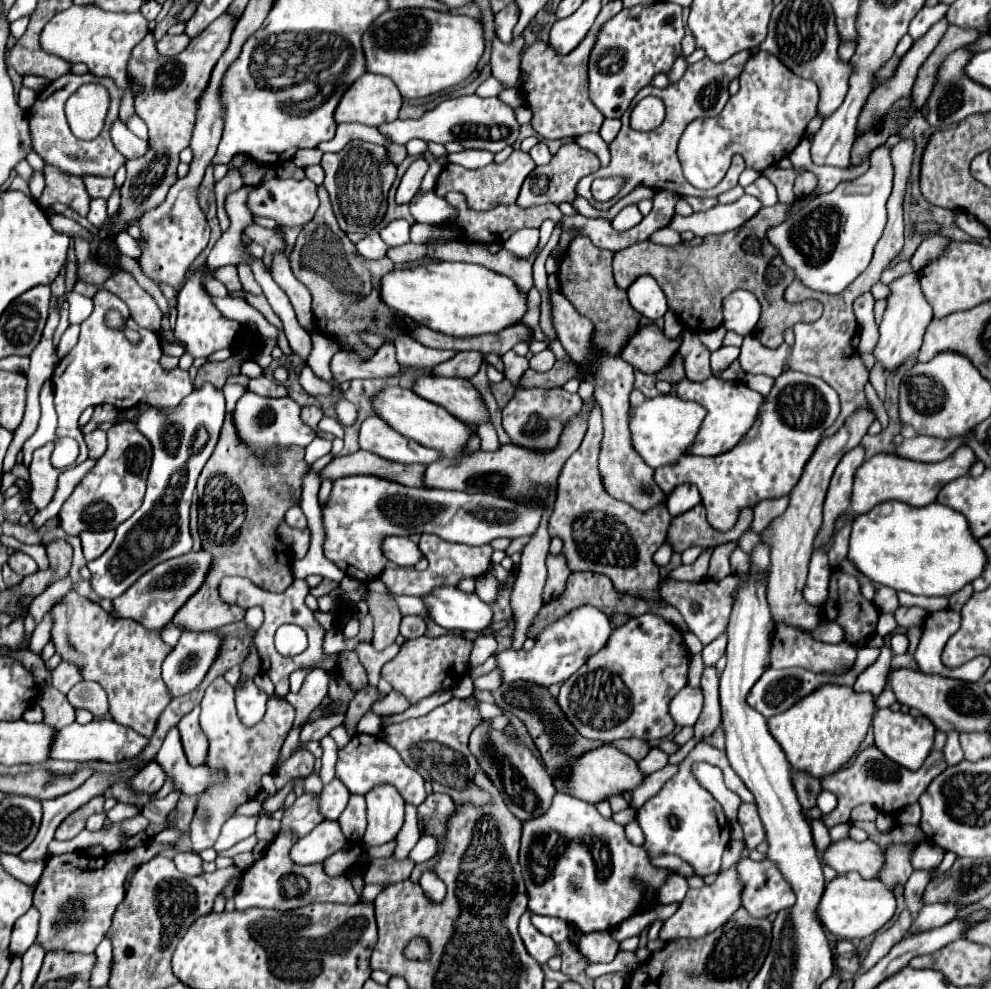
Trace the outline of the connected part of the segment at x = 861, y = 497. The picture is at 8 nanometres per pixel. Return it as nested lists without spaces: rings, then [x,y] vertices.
[[[961,446],[953,452],[953,456],[937,462],[937,464],[925,464],[925,462],[913,462],[909,458],[901,458],[895,452],[879,452],[873,458],[865,460],[863,466],[857,468],[855,480],[853,480],[853,494],[851,494],[851,512],[855,516],[869,512],[873,506],[887,502],[887,500],[901,500],[911,506],[927,506],[935,502],[939,490],[969,472],[969,466],[975,462],[975,454],[969,446]]]

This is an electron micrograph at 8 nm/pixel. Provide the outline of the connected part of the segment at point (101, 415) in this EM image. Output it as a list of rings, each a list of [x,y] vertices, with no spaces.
[[[103,404],[103,406],[97,406],[95,408],[95,414],[93,414],[93,418],[89,420],[89,424],[85,424],[83,428],[81,428],[81,432],[83,434],[87,434],[87,432],[93,432],[101,422],[109,422],[109,420],[115,420],[115,416],[117,416],[117,410],[115,410],[115,406],[109,406],[109,404]]]

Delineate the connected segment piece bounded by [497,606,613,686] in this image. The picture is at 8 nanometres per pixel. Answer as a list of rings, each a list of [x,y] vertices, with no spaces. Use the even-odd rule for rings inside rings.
[[[581,606],[567,616],[559,618],[551,626],[547,626],[539,636],[533,650],[503,650],[497,654],[497,666],[503,670],[503,682],[515,682],[515,680],[529,680],[541,686],[551,686],[555,682],[567,680],[573,672],[581,668],[593,654],[597,654],[601,648],[605,648],[605,642],[609,640],[613,628],[611,620],[593,606]]]

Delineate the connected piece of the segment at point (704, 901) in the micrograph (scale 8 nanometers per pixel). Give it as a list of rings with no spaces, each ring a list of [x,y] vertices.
[[[731,866],[729,870],[721,872],[717,876],[717,880],[711,886],[705,886],[701,890],[689,890],[685,900],[681,902],[679,910],[665,920],[659,938],[661,940],[669,940],[669,938],[703,938],[707,934],[711,934],[713,930],[717,930],[719,926],[723,926],[729,916],[741,906],[741,886],[737,882],[737,870],[735,866]]]

